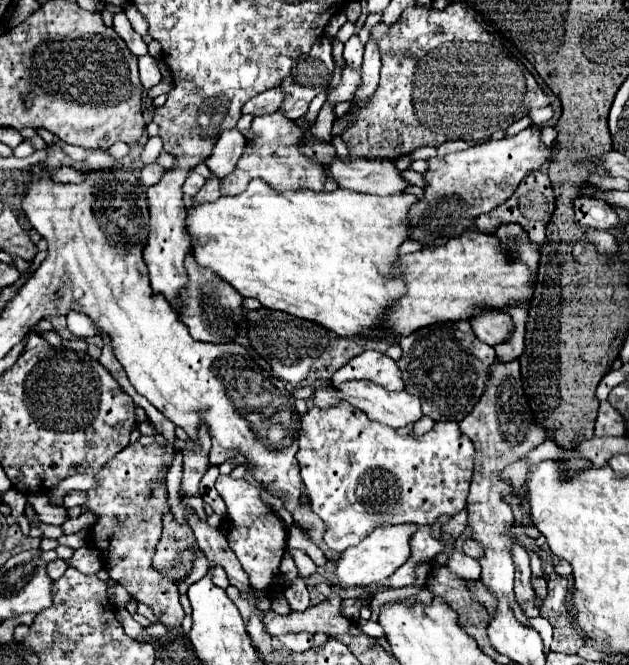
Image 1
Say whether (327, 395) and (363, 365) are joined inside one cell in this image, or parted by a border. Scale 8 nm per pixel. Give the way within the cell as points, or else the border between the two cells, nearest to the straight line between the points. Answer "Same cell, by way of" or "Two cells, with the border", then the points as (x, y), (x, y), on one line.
Two cells, with the border (329, 383), (340, 385), (348, 380), (364, 379), (380, 384), (380, 386), (389, 391), (405, 391)

